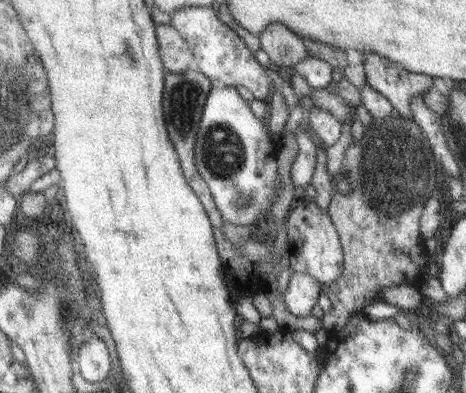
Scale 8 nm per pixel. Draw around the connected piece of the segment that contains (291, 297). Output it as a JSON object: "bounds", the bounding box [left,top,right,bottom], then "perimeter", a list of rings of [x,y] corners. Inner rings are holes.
{"bounds":[284,272,323,317],"perimeter":[[[295,272],[284,294],[285,305],[295,317],[311,316],[323,290],[323,285],[312,276]]]}

